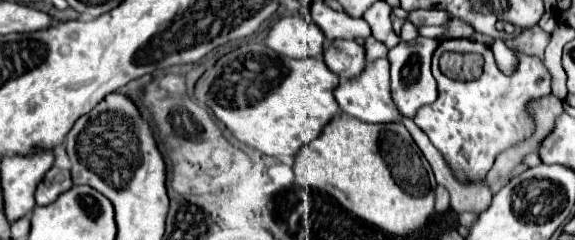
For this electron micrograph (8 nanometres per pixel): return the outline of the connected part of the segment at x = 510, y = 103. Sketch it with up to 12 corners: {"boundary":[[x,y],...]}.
{"boundary":[[490,47],[474,81],[438,69],[418,127],[460,183],[532,137],[526,105],[552,93],[542,59],[504,75]]}

